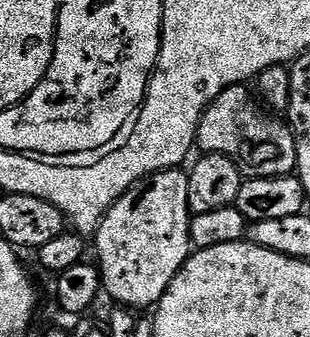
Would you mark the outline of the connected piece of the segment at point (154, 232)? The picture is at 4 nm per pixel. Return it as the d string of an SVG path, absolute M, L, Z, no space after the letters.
M183 168L163 169L144 177L131 185L121 197L106 211L102 223L96 229L96 253L100 256L98 268L105 294L116 300L115 304L133 311L148 311L160 304L162 295L178 275L178 271L187 263L194 246L190 235L192 217L188 207L190 183Z

